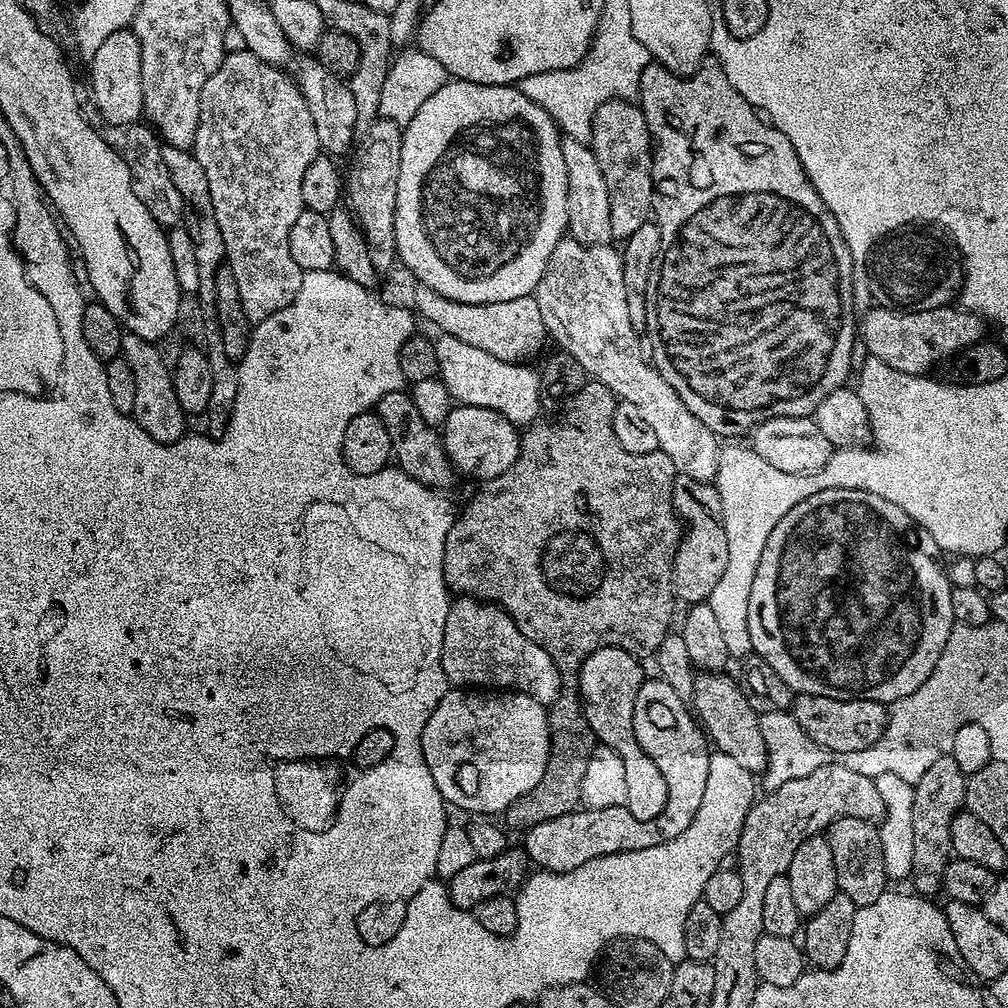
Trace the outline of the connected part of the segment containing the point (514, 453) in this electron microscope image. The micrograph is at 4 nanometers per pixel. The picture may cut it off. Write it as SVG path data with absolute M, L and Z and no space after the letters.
M467 402L457 403L450 410L442 426L444 449L452 467L461 477L473 476L476 482L498 478L518 458L521 433L517 425L511 424L502 414L482 406L470 406Z

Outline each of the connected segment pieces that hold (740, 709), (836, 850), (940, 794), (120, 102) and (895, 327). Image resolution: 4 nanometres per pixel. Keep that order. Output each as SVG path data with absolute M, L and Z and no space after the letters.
M701 671L693 679L690 704L694 709L694 715L714 745L715 751L730 754L730 758L736 759L753 774L763 773L768 764L768 756L762 732L759 730L760 717L750 706L747 691L724 675L728 674L723 671Z
M843 816L828 825L826 835L830 842L830 854L834 854L834 870L836 871L836 887L855 902L857 908L870 906L870 902L878 902L880 895L886 891L884 884L888 880L888 864L884 861L884 840L875 823L853 816Z
M942 754L922 778L914 786L914 806L912 807L912 884L917 893L925 898L935 897L935 892L939 893L942 888L944 871L948 865L950 857L953 855L952 843L950 842L950 822L954 822L956 813L965 807L964 795L968 781L962 770L958 770L958 762L950 754Z
M131 30L115 32L106 42L95 45L92 56L92 100L100 116L112 128L123 130L135 124L144 116L144 95L142 94L142 50L138 38Z
M872 306L868 313L858 320L858 336L868 347L867 355L874 360L886 362L899 372L911 376L923 376L931 373L931 368L939 360L951 361L957 353L972 344L981 343L980 336L986 324L973 312L966 312L959 306L945 306L934 310L902 312L899 308Z

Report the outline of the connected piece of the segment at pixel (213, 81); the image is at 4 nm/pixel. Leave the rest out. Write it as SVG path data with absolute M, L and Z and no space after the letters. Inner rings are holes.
M229 51L220 68L202 86L198 130L192 148L198 162L202 162L202 170L206 170L210 202L214 202L218 230L222 230L226 266L234 270L246 318L255 322L278 314L282 306L290 306L294 294L298 294L298 286L302 286L304 272L290 255L290 229L298 214L306 210L302 202L302 178L322 149L310 106L306 106L306 98L302 98L302 90L291 75L285 69L262 62L252 52L239 51Z

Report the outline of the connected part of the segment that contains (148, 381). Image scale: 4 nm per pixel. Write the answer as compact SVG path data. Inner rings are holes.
M131 334L125 335L122 358L134 370L134 410L131 415L160 444L172 444L186 435L186 414L178 406L178 394L174 394L172 368L164 365L164 356L157 345Z

